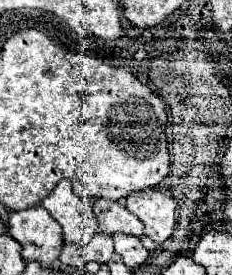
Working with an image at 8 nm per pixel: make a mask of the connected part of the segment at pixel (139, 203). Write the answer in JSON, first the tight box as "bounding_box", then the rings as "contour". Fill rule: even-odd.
{"bounding_box":[125,189,177,243],"contour":[[[157,189],[131,193],[125,207],[143,221],[145,235],[155,243],[163,243],[167,239],[167,223],[177,223],[175,199]]]}

